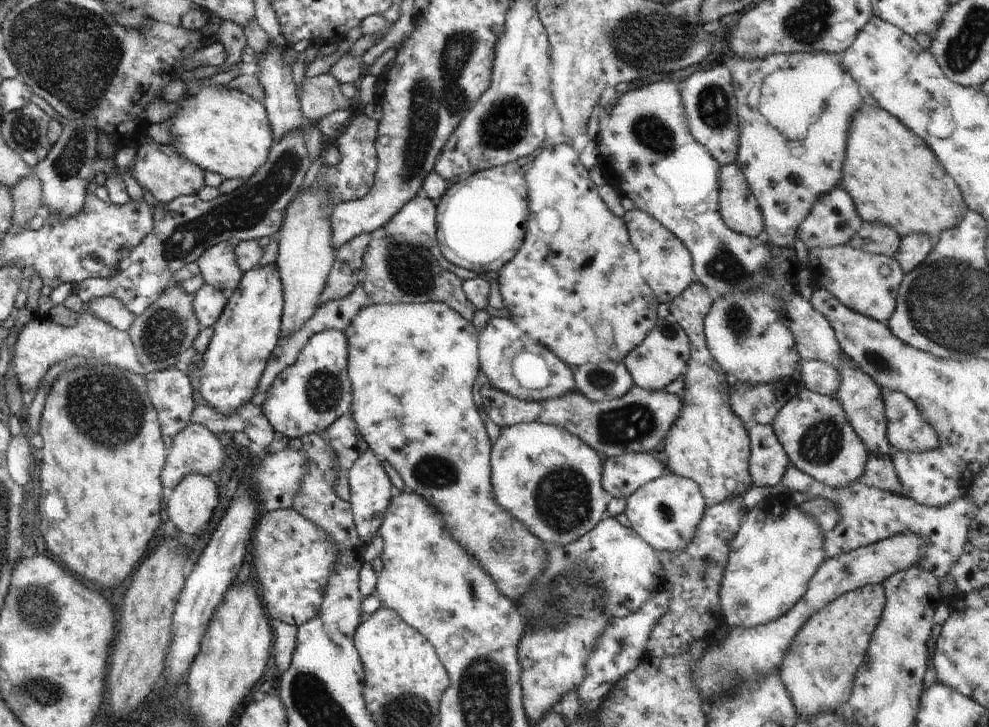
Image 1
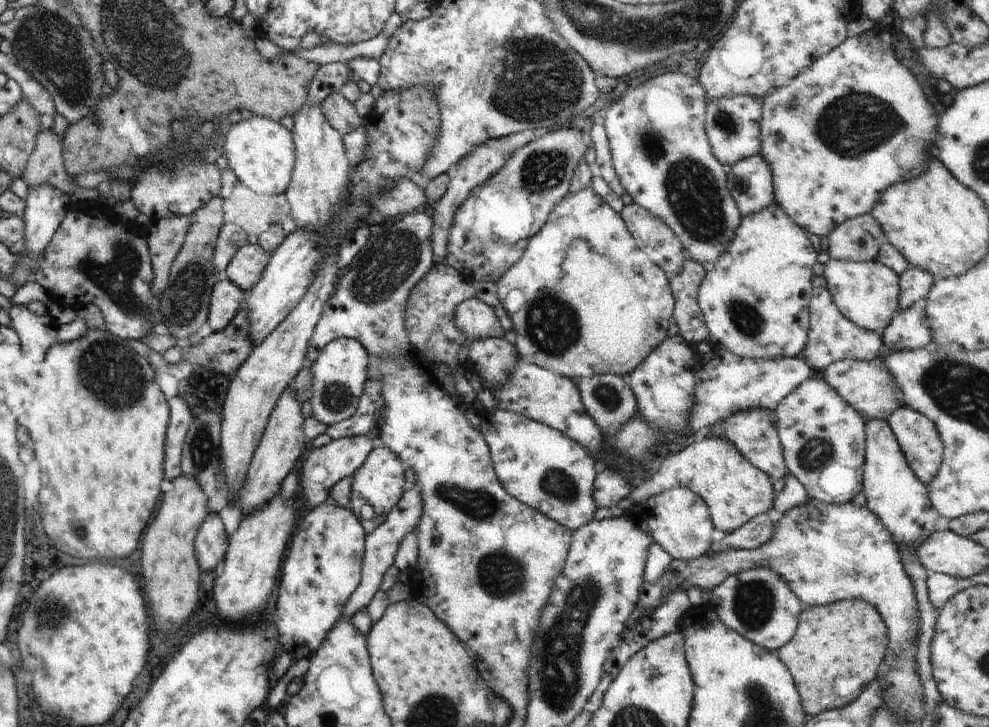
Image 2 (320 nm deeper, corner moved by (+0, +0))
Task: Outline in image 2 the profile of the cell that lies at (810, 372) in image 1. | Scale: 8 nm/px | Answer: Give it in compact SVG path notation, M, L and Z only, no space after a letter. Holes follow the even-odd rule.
M839 360L830 363L820 376L833 388L864 420L887 418L904 406L902 391L895 383L895 378L881 361Z

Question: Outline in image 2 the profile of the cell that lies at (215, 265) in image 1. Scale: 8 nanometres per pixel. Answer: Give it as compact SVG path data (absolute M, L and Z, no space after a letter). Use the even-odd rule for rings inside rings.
M246 244L240 247L225 268L228 280L248 294L261 279L269 258L270 254L260 245Z

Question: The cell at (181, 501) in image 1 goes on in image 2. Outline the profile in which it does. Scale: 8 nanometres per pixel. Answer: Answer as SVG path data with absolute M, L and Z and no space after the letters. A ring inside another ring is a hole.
M208 514L204 522L199 526L194 539L195 555L199 567L207 572L212 572L218 562L225 558L229 538L222 520L218 515Z

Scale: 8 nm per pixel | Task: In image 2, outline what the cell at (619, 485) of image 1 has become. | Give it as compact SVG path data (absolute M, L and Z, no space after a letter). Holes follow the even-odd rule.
M610 468L600 469L593 482L593 499L598 509L616 507L617 502L626 498L631 490L621 473Z

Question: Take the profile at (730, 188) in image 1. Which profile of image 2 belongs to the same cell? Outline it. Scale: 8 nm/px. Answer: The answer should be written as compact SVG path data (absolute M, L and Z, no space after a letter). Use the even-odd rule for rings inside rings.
M759 154L739 160L727 171L729 191L742 217L775 202L773 176Z

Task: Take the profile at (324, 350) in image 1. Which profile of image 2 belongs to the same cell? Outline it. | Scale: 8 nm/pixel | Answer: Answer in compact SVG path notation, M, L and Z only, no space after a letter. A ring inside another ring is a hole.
M342 337L329 342L311 366L312 412L316 420L331 425L349 419L356 412L364 383L369 379L371 356L357 340Z

